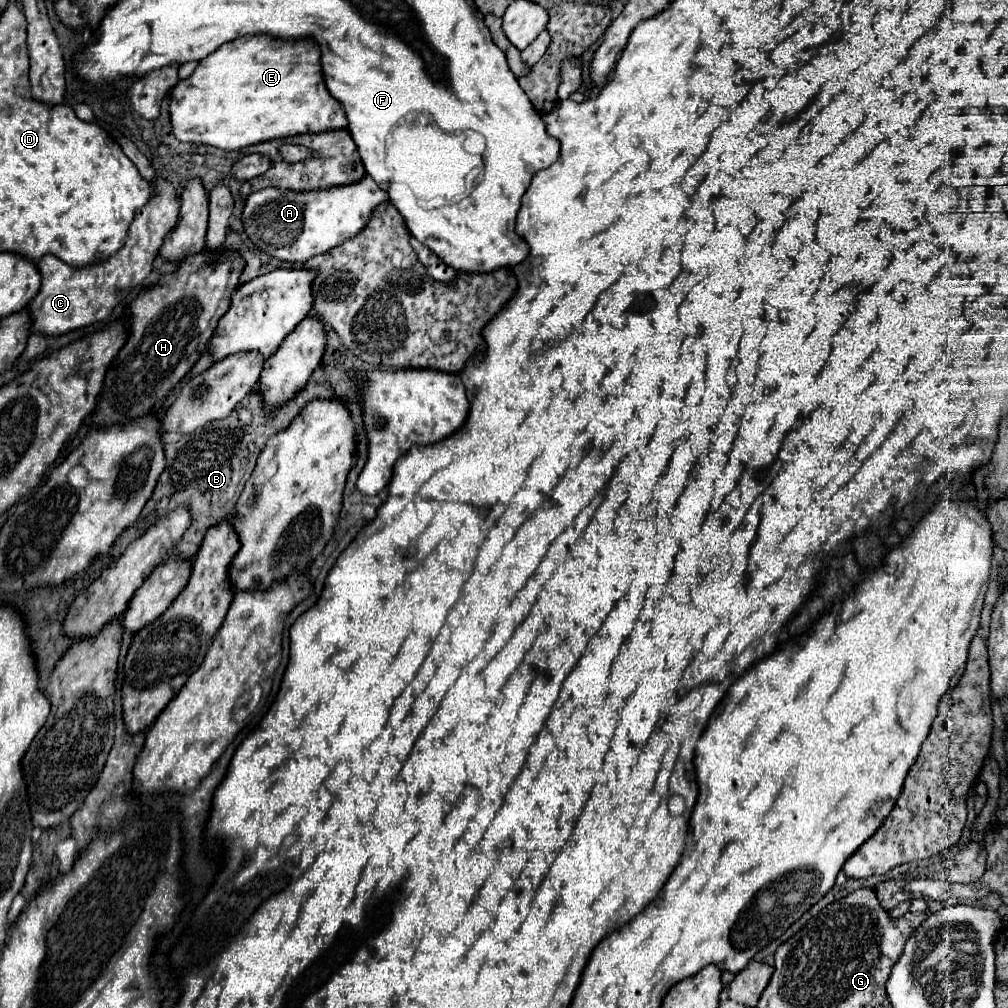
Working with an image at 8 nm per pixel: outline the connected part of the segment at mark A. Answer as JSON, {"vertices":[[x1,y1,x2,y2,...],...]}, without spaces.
{"vertices":[[364,177,356,185,328,191,294,193,282,189,262,189,246,199,242,225,248,239,262,253,280,261,304,263,310,257,322,255,358,235,368,225,372,211,384,201,388,201,386,191,382,191,370,177]]}

